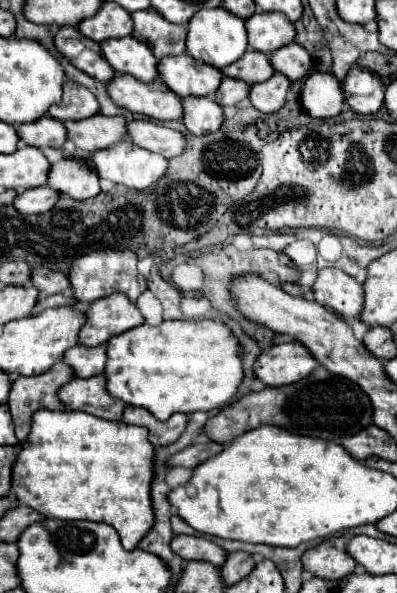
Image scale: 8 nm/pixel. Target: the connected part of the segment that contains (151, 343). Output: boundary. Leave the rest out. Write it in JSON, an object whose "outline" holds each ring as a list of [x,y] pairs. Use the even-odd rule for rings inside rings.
{"outline":[[[217,319],[203,321],[163,321],[161,325],[139,325],[107,341],[107,363],[105,363],[105,387],[115,399],[127,405],[143,407],[151,411],[159,421],[167,421],[173,413],[211,411],[229,403],[235,397],[237,387],[243,379],[239,343],[235,335]]]}

